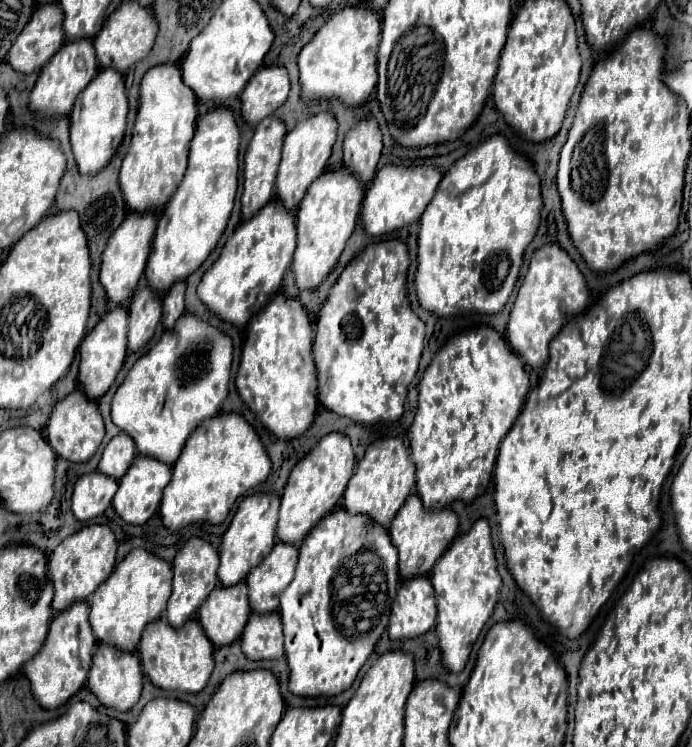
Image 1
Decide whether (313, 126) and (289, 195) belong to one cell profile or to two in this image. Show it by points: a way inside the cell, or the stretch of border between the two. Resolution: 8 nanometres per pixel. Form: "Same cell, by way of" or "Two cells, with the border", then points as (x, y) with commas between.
Same cell, by way of (295, 149), (294, 170)

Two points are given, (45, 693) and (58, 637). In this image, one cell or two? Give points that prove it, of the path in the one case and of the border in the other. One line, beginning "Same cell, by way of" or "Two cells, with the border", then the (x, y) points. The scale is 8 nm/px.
Same cell, by way of (54, 671)

